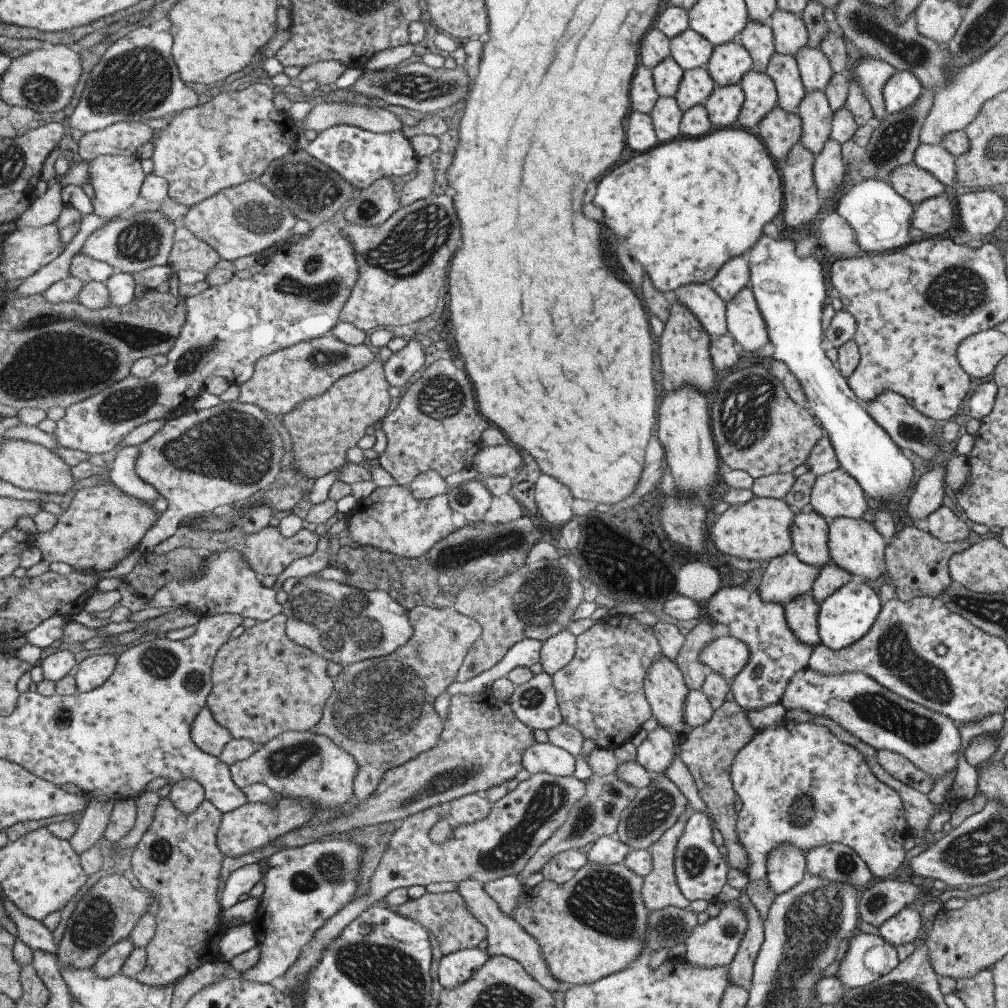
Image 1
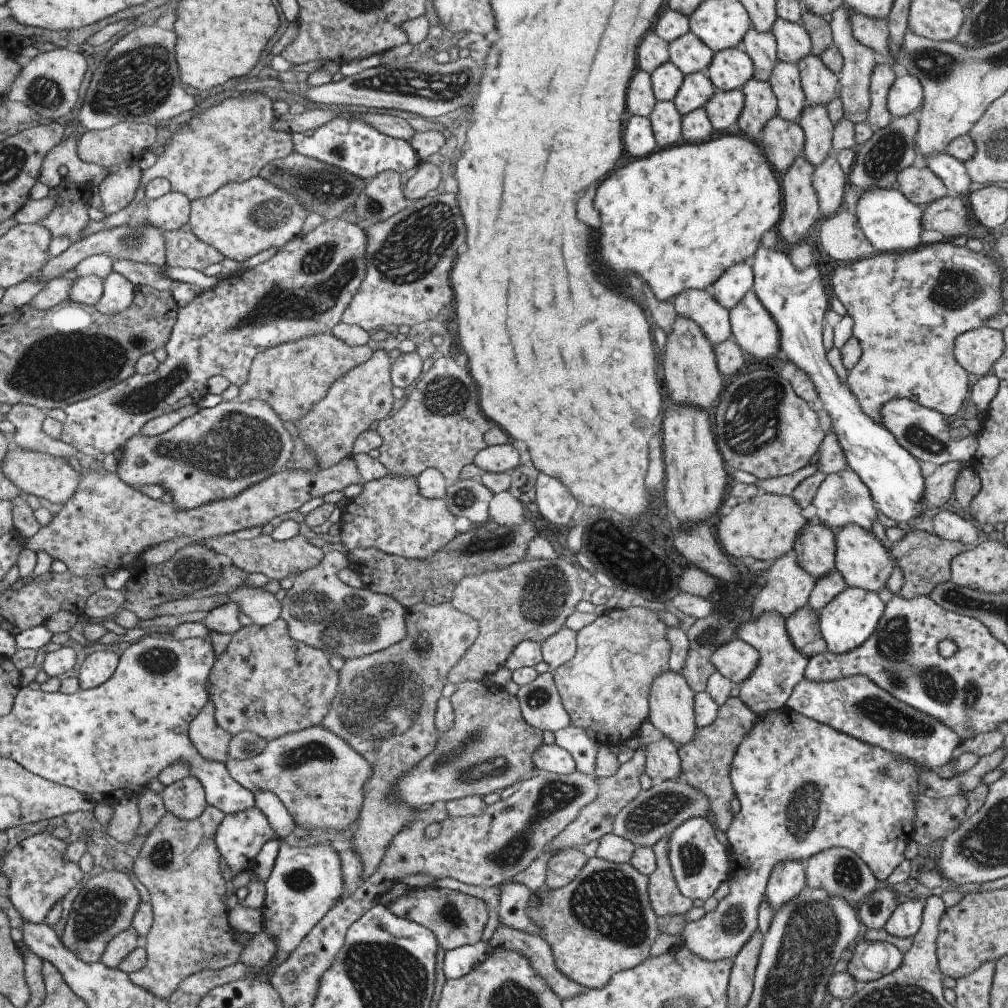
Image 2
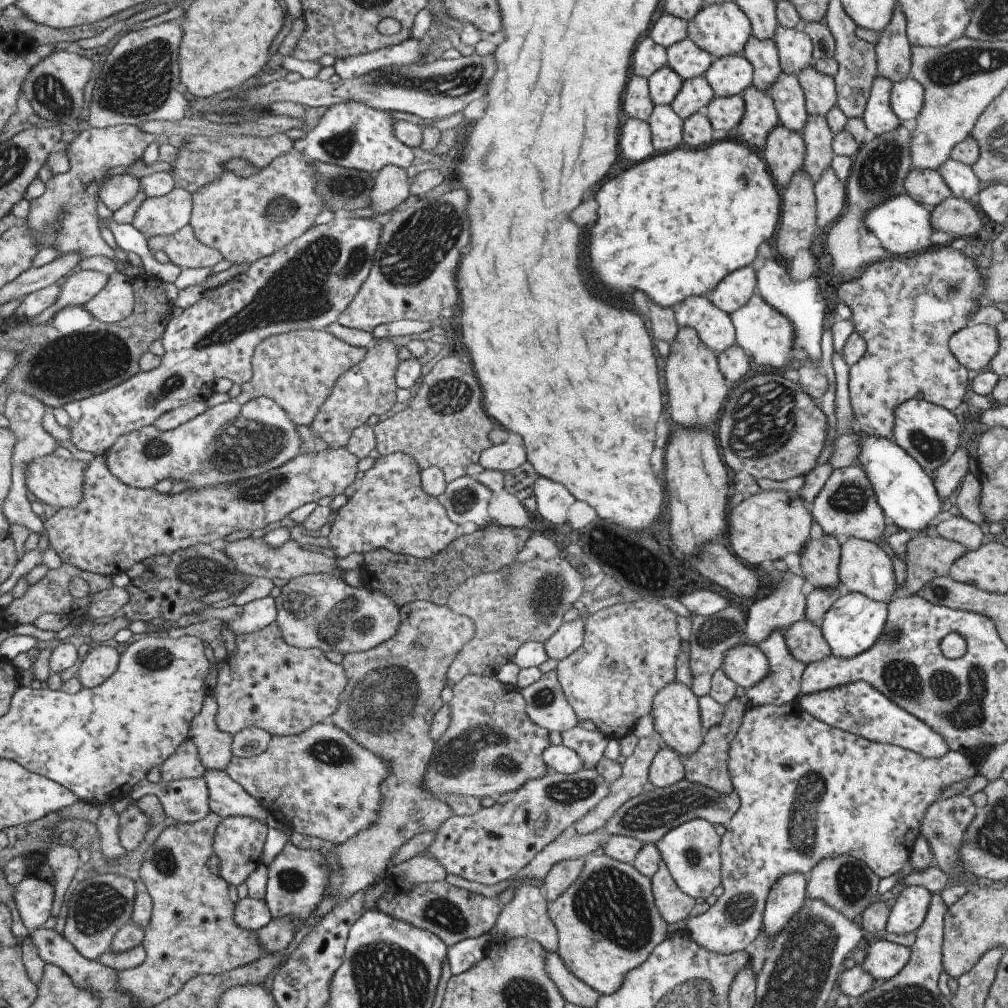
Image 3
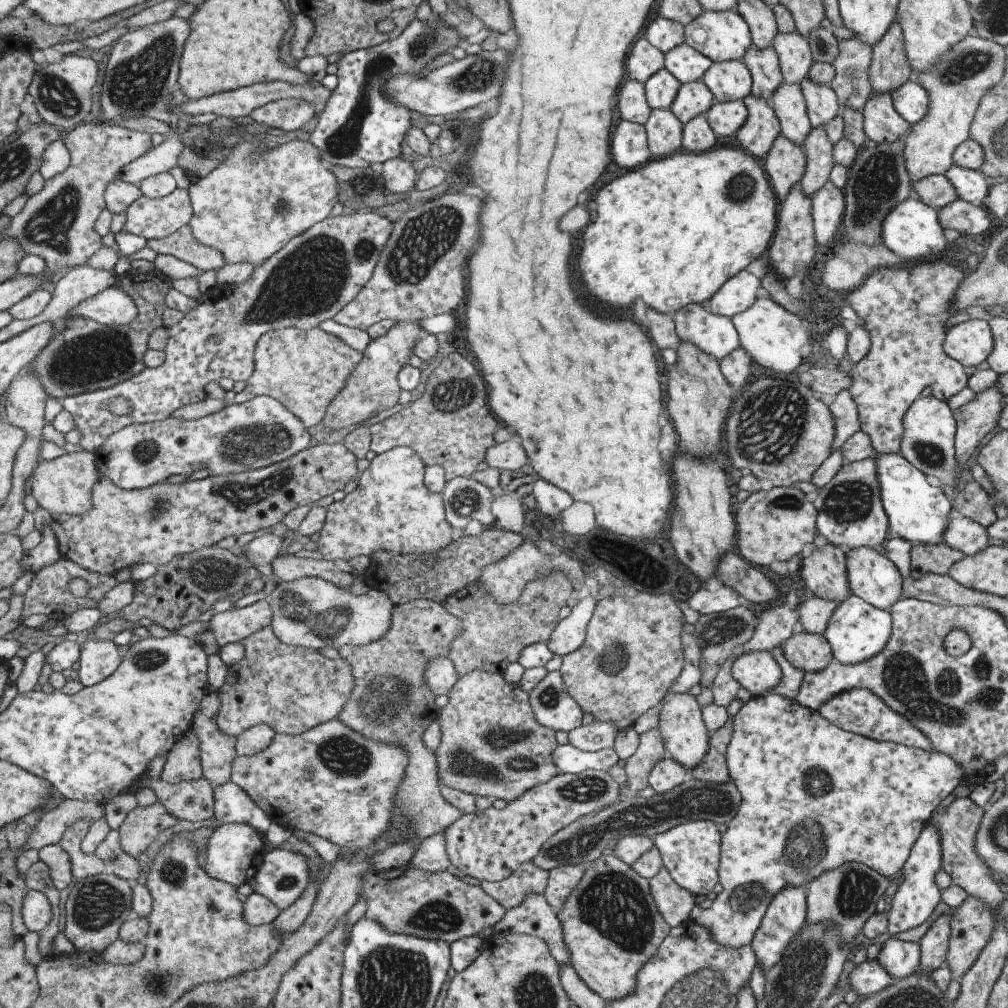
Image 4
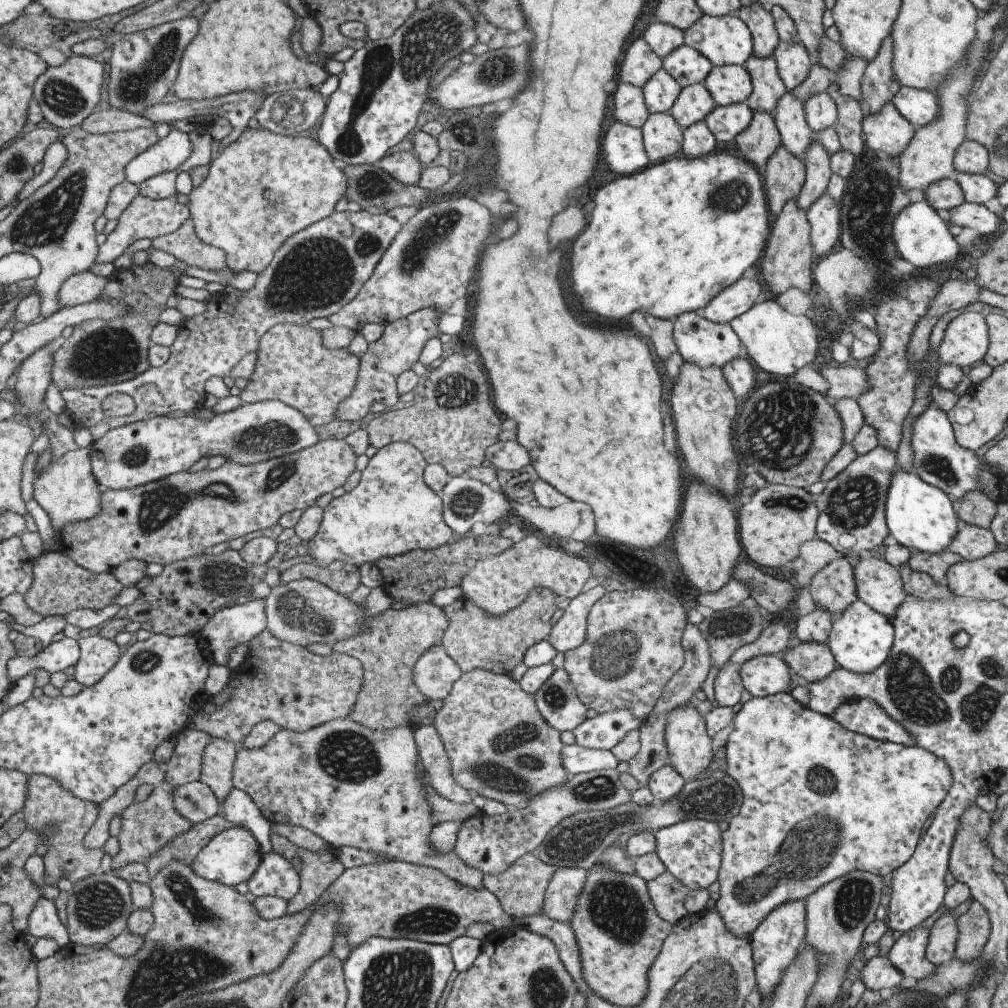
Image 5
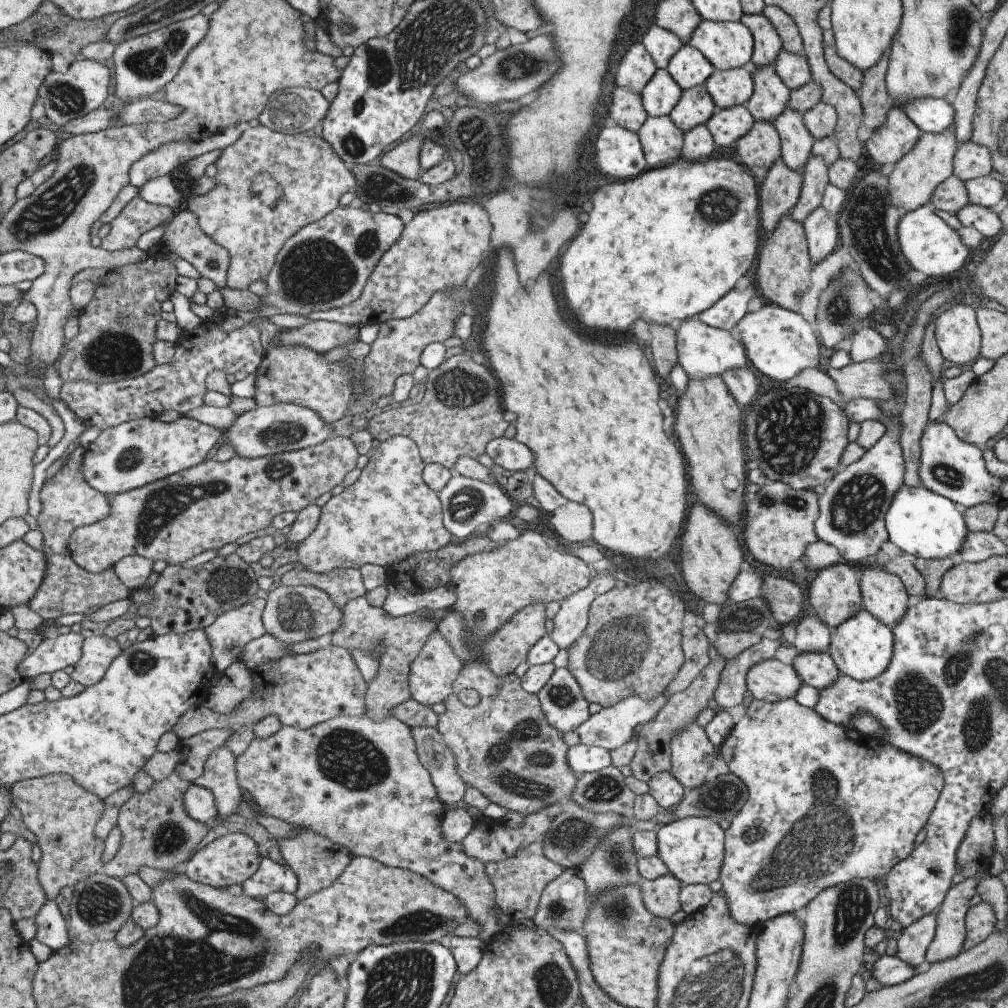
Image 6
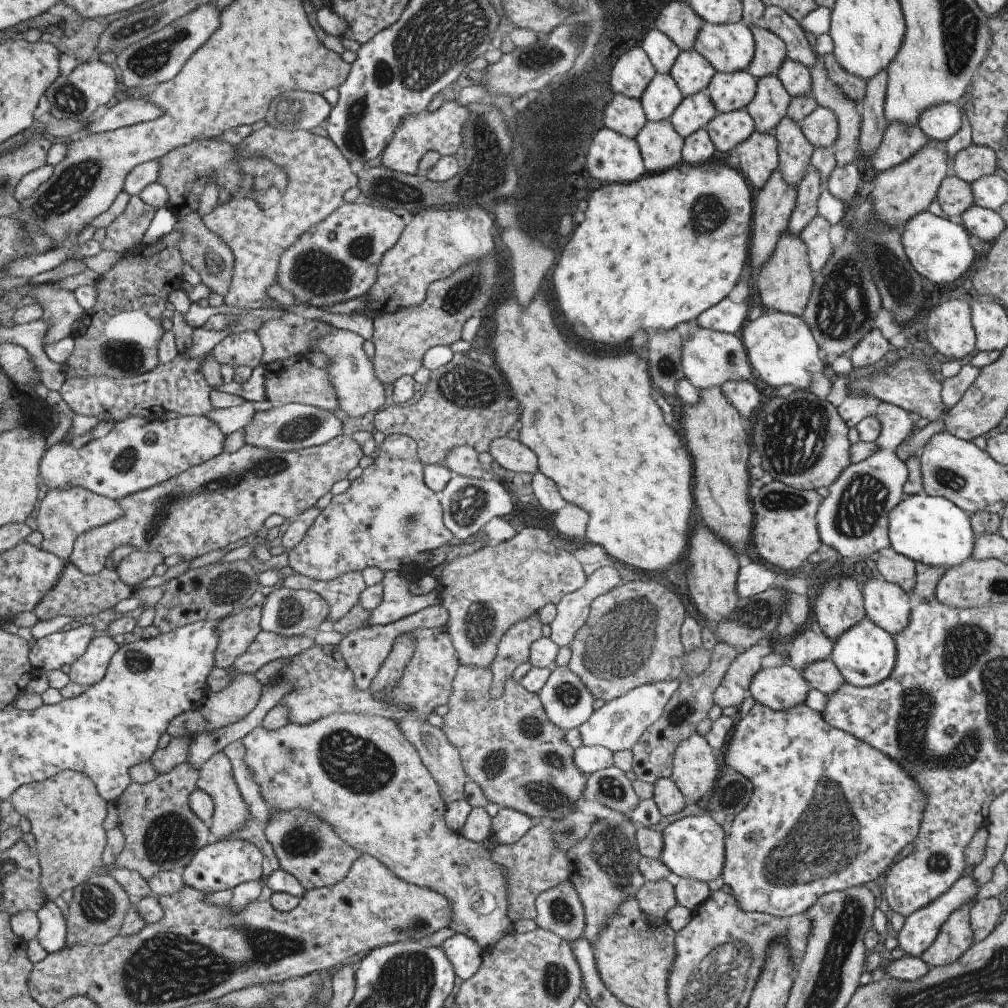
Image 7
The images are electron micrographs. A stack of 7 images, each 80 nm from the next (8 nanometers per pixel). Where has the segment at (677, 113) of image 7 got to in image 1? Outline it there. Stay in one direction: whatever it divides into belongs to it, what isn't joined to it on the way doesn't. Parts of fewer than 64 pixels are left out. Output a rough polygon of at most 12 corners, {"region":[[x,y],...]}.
{"region":[[705,66],[684,70],[673,97],[683,112],[714,87]]}

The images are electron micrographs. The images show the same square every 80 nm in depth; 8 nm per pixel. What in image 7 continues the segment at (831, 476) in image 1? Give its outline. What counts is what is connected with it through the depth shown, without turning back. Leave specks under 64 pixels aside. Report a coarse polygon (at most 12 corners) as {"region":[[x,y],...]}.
{"region":[[845,397],[843,423],[880,422],[876,449],[818,504],[816,531],[843,558],[890,546],[887,513],[908,477],[906,410]]}

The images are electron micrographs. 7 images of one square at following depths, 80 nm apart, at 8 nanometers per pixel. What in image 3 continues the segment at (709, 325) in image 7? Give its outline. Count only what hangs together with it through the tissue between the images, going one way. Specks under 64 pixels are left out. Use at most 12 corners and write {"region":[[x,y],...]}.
{"region":[[749,265],[727,273],[704,297],[728,315],[756,290]]}

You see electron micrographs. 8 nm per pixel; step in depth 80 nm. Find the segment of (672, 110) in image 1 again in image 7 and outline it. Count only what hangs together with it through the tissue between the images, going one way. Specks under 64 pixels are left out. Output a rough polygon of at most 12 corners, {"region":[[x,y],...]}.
{"region":[[669,120],[646,121],[634,139],[647,174],[681,162]]}

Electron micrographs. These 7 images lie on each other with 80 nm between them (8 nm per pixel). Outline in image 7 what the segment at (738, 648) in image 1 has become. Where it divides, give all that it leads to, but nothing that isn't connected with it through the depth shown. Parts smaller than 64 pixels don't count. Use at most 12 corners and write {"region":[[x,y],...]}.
{"region":[[793,667],[760,668],[755,703],[784,711],[803,705],[809,686]]}

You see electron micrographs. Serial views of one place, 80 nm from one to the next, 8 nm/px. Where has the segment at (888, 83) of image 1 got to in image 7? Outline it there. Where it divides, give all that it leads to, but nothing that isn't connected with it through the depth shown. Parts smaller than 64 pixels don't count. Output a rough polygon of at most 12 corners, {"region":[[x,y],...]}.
{"region":[[952,103],[925,109],[917,123],[929,139],[944,142],[959,128]]}

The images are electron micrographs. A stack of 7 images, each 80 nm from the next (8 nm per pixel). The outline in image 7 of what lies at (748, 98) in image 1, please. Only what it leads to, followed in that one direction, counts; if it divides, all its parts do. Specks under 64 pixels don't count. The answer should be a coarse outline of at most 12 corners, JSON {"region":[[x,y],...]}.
{"region":[[754,130],[734,149],[747,184],[778,166],[773,131]]}

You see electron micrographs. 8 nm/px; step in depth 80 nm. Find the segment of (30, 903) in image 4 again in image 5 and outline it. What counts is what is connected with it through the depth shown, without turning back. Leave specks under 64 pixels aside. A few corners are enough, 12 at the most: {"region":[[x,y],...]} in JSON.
{"region":[[41,897],[28,918],[28,932],[71,946],[68,926],[55,902]]}

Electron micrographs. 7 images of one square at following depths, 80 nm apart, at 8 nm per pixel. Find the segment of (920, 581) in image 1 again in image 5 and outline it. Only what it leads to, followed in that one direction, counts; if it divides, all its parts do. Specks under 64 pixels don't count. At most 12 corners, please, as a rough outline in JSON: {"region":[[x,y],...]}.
{"region":[[913,549],[908,567],[946,582],[946,570],[962,558],[949,549]]}

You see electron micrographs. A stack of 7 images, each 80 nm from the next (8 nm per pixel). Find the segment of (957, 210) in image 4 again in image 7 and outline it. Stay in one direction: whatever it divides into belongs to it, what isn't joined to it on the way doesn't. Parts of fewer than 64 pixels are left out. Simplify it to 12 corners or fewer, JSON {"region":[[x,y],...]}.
{"region":[[977,205],[961,226],[991,244],[1006,227],[998,211]]}

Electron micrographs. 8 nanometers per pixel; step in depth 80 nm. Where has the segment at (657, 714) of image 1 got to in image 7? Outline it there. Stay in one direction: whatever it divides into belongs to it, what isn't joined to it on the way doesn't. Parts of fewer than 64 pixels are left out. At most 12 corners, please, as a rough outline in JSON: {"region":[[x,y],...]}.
{"region":[[703,735],[676,744],[670,779],[696,804],[718,776]]}

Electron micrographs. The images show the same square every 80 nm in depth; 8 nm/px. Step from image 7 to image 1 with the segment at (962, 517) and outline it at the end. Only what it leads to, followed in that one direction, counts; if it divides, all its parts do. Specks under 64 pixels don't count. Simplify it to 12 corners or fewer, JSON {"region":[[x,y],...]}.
{"region":[[761,234],[747,286],[838,466],[899,502],[913,466],[821,345],[821,266]]}

